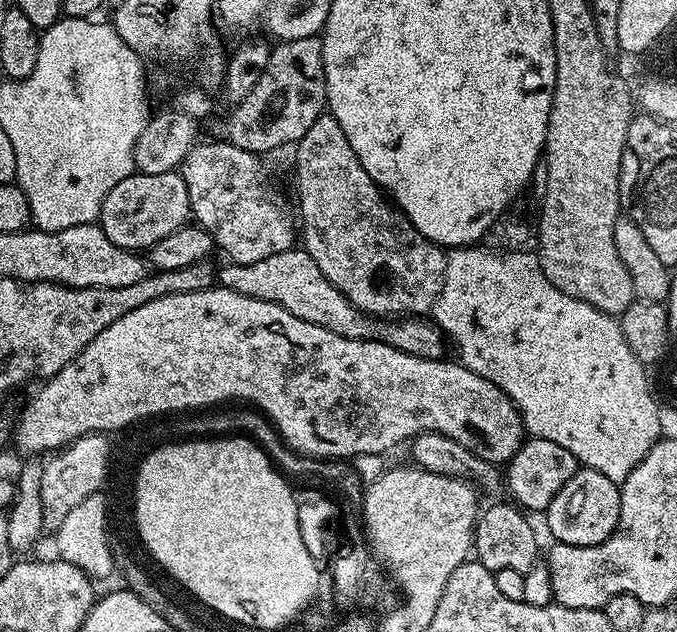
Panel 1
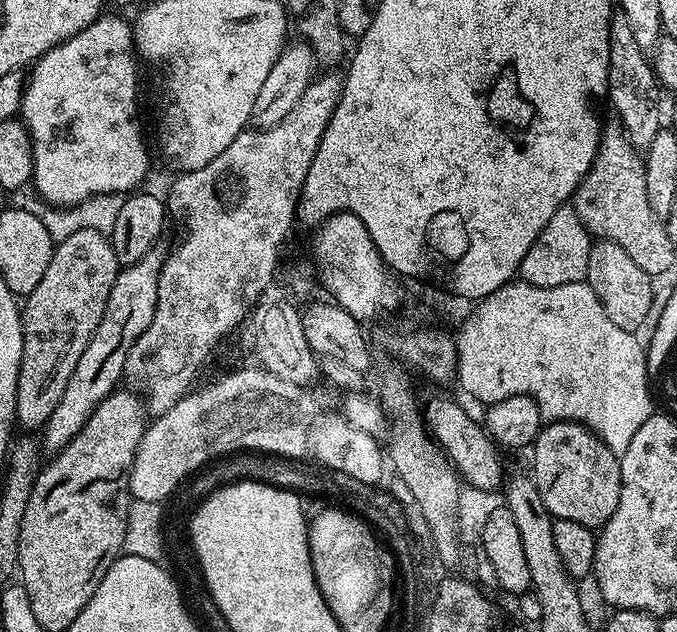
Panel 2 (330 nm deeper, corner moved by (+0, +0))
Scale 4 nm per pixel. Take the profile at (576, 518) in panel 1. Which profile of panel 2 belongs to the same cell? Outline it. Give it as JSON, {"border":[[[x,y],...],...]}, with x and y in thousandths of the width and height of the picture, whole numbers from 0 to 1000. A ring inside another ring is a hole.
{"border":[[[840,665],[805,669],[784,709],[783,747],[811,813],[824,823],[860,826],[860,832],[876,839],[891,835],[913,807],[919,775],[914,720],[903,715],[870,677]]]}

